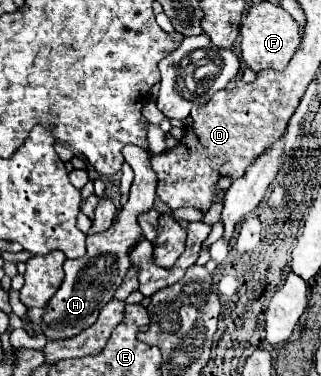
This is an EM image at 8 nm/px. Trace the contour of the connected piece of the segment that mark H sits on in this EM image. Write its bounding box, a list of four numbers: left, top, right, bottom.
[42,144,156,340]

